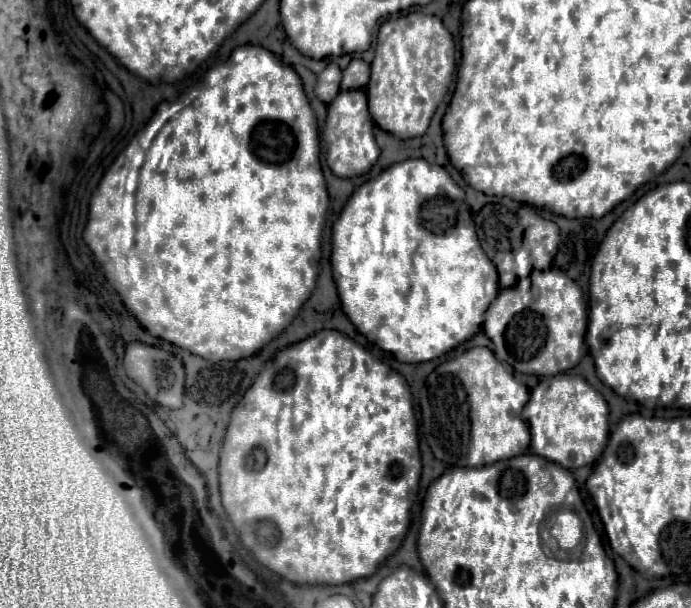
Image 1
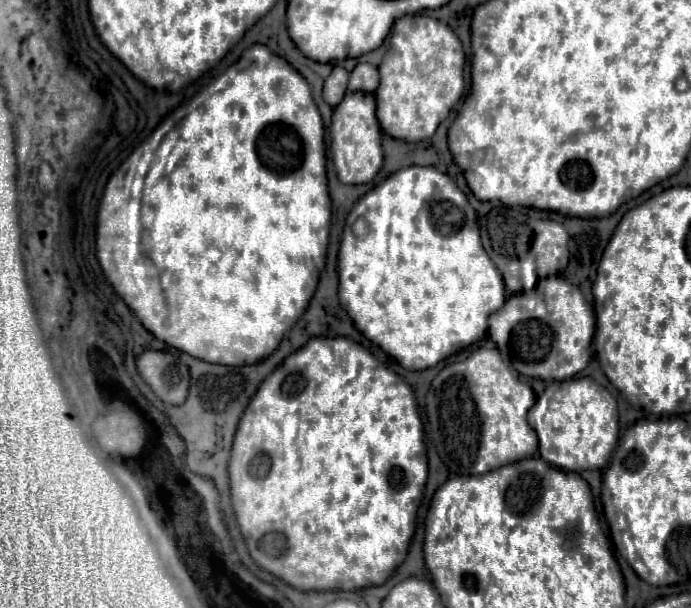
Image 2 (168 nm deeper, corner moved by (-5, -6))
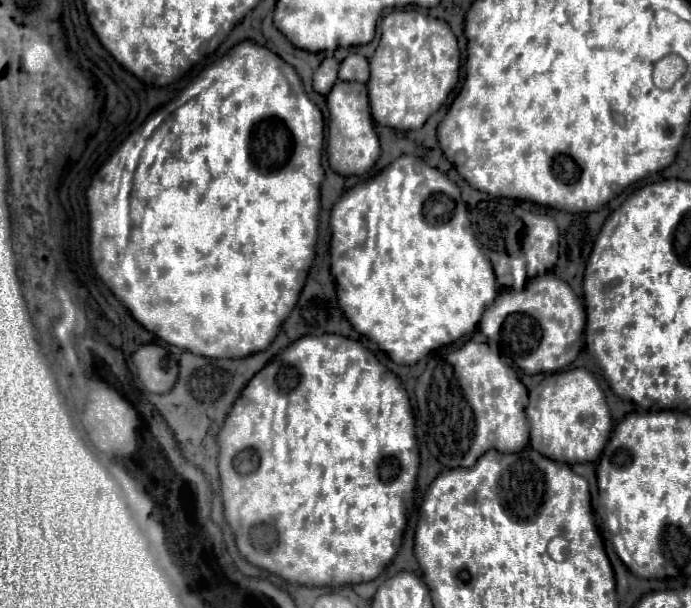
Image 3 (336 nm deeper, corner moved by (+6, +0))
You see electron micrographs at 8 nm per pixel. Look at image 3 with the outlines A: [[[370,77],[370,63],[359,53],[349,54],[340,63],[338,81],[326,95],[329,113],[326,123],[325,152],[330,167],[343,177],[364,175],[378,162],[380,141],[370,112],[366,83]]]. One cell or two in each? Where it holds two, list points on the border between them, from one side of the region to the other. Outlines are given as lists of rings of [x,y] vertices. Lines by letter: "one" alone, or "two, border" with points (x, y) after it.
A: two, border (338, 80), (354, 80), (365, 84)

